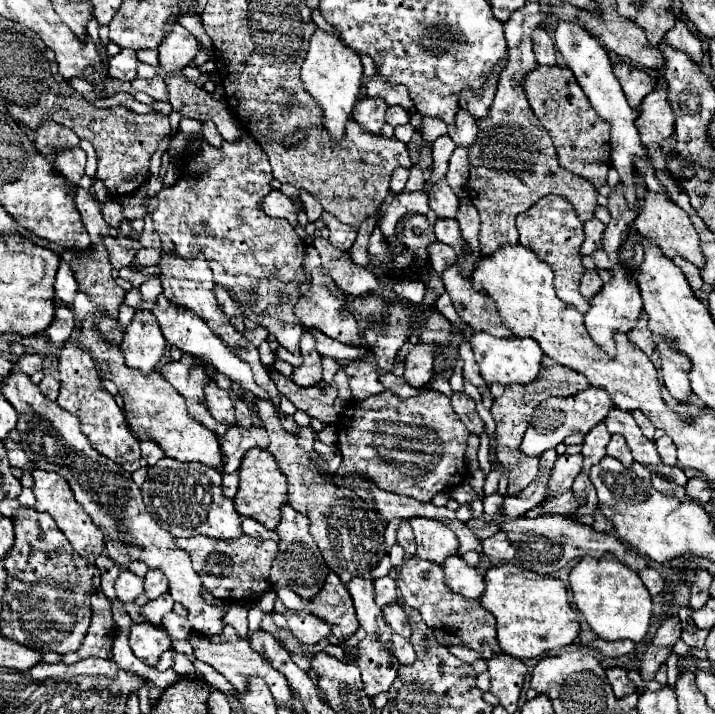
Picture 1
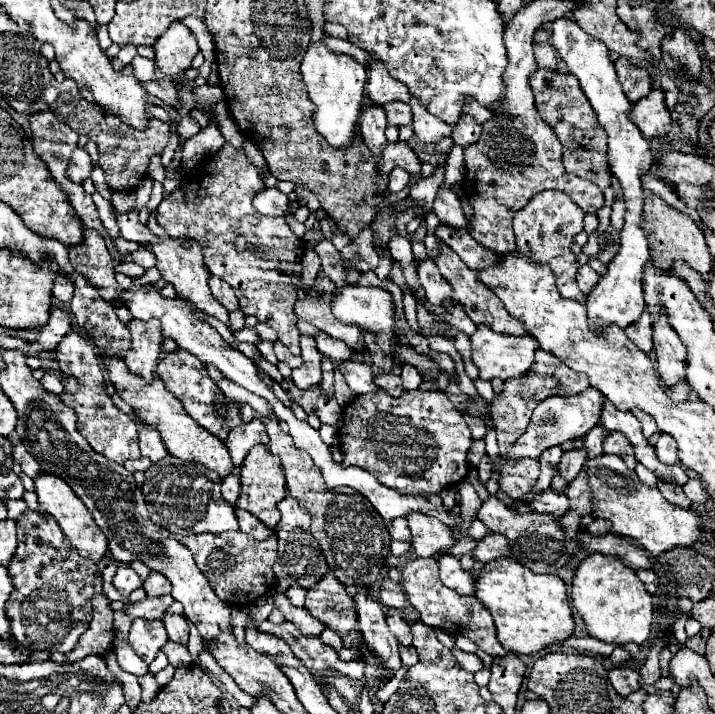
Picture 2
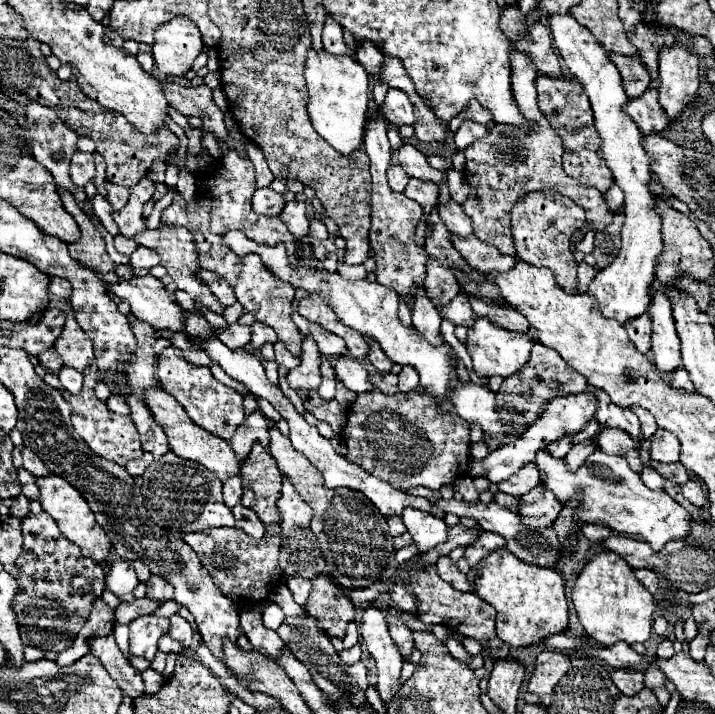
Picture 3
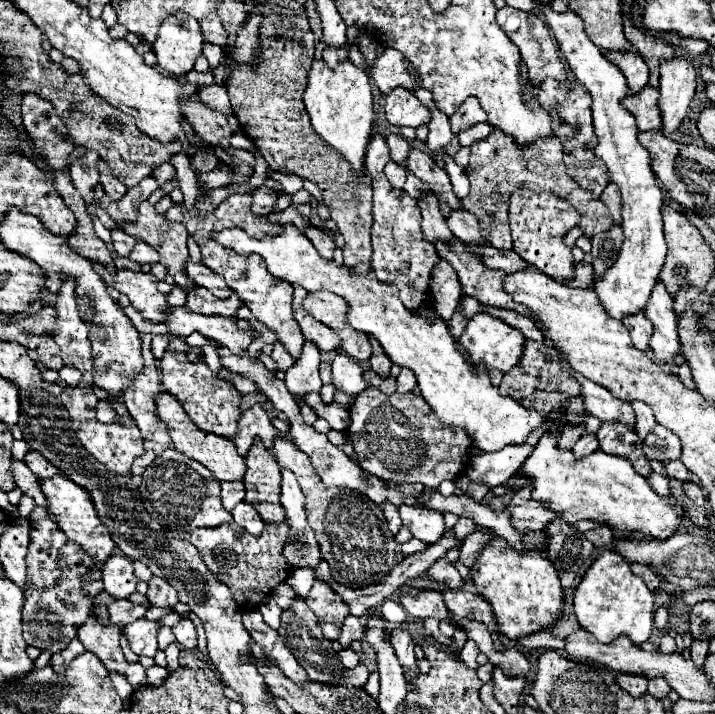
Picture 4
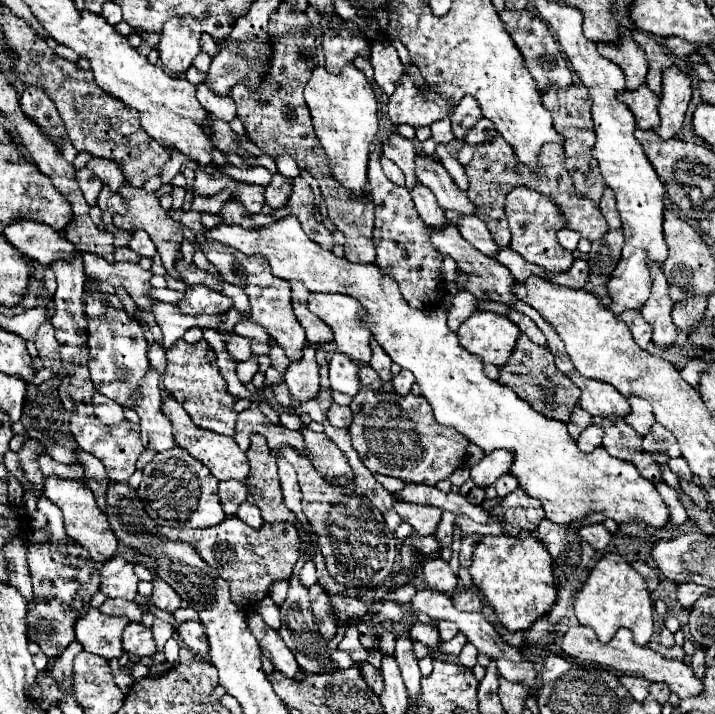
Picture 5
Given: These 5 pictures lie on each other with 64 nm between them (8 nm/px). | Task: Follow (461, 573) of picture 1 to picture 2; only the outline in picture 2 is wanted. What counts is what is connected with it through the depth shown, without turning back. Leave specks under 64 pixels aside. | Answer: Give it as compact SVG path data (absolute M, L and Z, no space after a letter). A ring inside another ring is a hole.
M444 554L444 556L438 558L438 564L440 564L440 580L448 588L452 588L460 594L470 594L470 596L474 594L474 590L476 590L474 588L474 578L472 578L470 572L462 570L458 558L454 558L450 554Z

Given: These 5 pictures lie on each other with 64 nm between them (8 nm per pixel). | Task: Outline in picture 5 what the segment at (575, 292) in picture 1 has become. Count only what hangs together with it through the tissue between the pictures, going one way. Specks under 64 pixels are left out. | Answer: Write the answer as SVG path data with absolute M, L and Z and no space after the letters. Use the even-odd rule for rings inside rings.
M520 186L520 188L514 188L512 192L508 192L504 208L506 208L506 220L510 224L510 232L512 232L510 248L514 252L518 252L526 262L544 266L550 272L564 272L572 266L572 262L574 262L572 252L562 248L556 240L556 232L560 228L564 228L564 218L560 214L560 210L556 208L556 204L552 204L542 194L530 190L526 186Z

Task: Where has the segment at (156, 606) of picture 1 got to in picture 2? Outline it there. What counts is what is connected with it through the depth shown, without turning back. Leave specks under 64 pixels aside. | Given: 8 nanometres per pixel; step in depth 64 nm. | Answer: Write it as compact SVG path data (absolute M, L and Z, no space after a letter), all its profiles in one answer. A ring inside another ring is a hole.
M172 596L146 598L142 602L130 602L124 608L124 612L130 620L134 620L134 618L162 618L170 604L172 604Z

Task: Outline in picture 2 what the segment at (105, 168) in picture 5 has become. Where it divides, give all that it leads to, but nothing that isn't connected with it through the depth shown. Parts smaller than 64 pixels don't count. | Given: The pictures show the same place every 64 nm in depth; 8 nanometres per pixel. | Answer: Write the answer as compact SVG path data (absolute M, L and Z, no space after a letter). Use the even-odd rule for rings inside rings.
M114 190L110 202L116 212L128 212L134 206L134 194L130 190Z

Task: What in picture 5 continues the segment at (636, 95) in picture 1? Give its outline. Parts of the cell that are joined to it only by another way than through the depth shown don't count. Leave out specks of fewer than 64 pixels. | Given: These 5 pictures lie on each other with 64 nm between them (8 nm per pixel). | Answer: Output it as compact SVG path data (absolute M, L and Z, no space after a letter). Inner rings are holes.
M620 34L616 42L612 44L596 44L598 52L616 62L624 74L626 74L626 88L636 90L638 86L644 84L648 64L646 64L646 54L644 50L632 40L630 34Z

